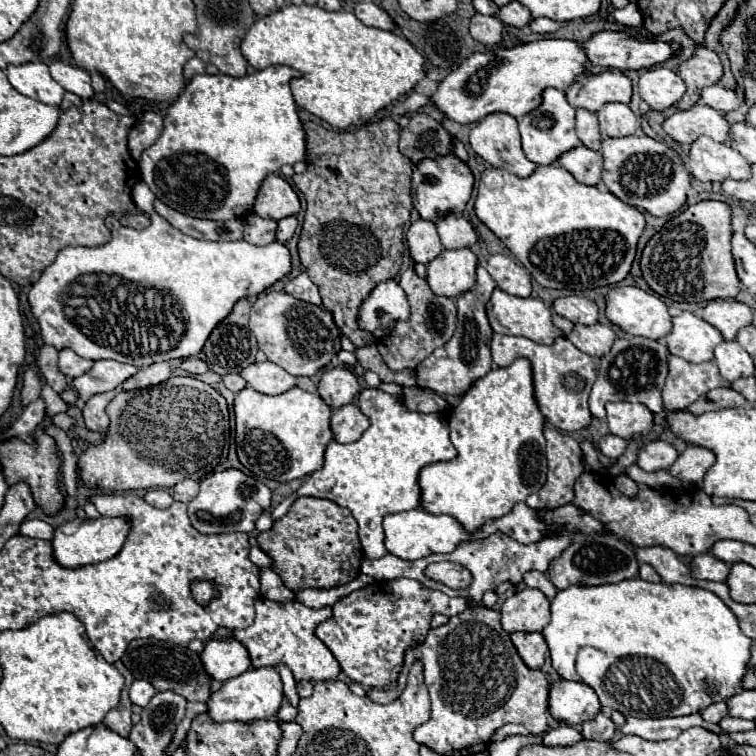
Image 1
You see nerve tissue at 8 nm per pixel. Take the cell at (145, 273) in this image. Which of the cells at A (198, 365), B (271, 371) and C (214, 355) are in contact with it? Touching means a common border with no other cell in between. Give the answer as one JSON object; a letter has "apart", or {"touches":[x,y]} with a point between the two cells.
{"A":{"touches":[188,357]},"B":"apart","C":{"touches":[219,322]}}

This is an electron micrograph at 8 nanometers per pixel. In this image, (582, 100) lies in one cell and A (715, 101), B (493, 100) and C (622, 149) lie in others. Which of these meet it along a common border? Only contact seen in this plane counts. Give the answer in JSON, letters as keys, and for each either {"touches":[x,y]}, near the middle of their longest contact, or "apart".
{"A":"apart","B":{"touches":[573,81]},"C":"apart"}

